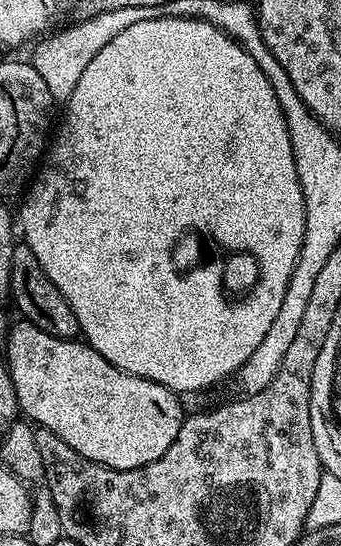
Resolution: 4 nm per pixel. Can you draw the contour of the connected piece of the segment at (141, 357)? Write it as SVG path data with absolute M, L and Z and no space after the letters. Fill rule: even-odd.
M164 16L135 22L135 26L127 26L127 30L115 34L115 38L111 38L111 42L107 42L91 62L87 62L87 70L83 70L64 108L65 121L57 137L56 132L52 137L51 147L39 171L32 177L29 193L21 204L19 232L25 235L22 236L23 242L31 254L39 258L39 266L43 266L47 278L51 278L63 298L67 298L80 335L90 348L122 372L154 380L170 392L197 392L200 388L219 383L232 372L234 375L245 365L247 358L251 358L259 342L267 338L267 330L271 330L275 318L279 318L279 306L283 306L287 282L301 252L301 243L305 241L305 199L295 170L289 127L271 82L263 70L259 70L255 58L244 52L221 28L188 16ZM270 226L275 230L275 238L271 238L263 250L255 247L252 236L257 228ZM240 287L246 287L246 296L237 300Z

